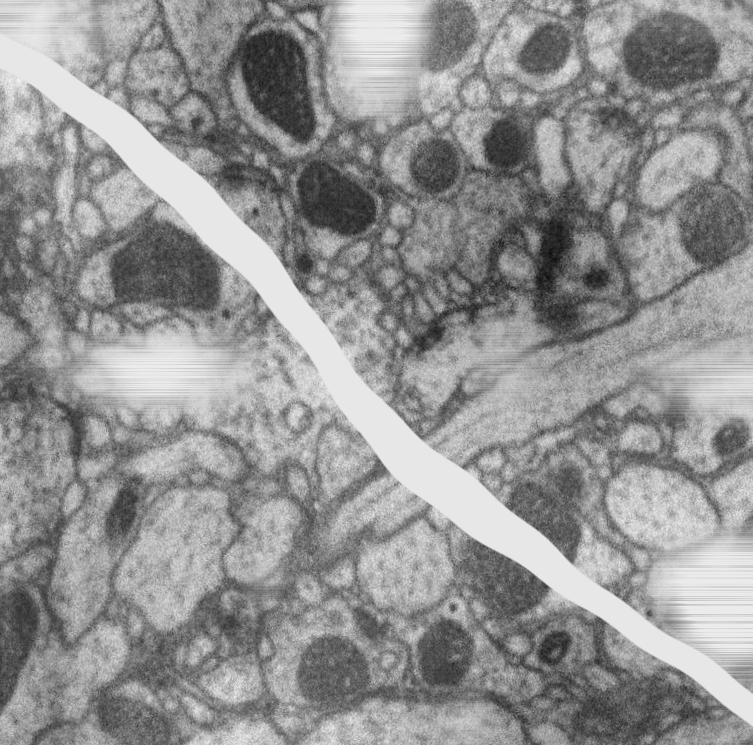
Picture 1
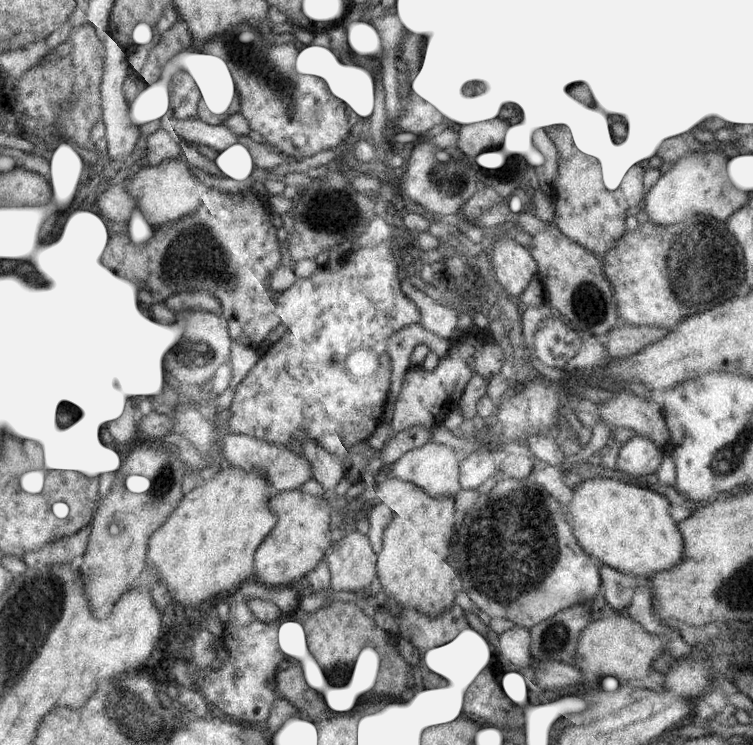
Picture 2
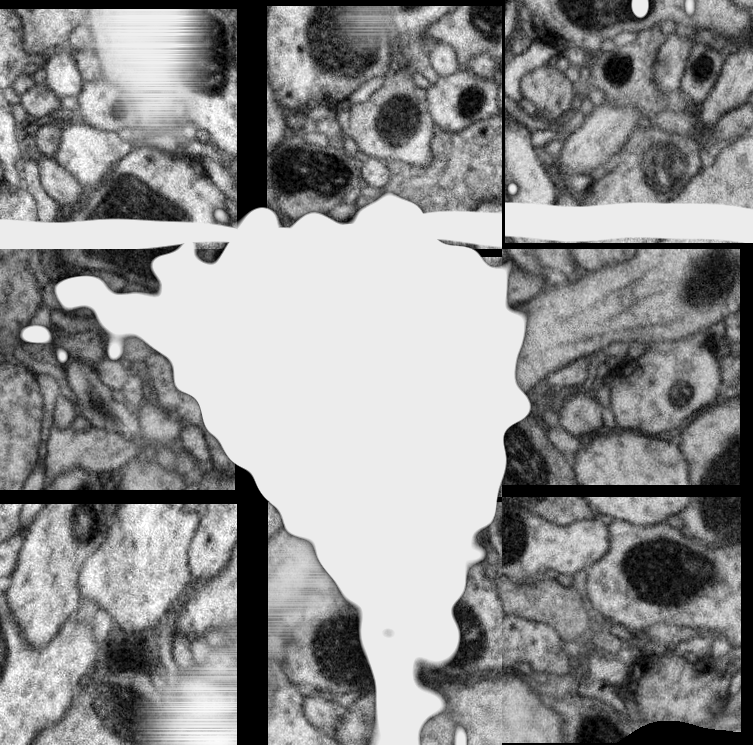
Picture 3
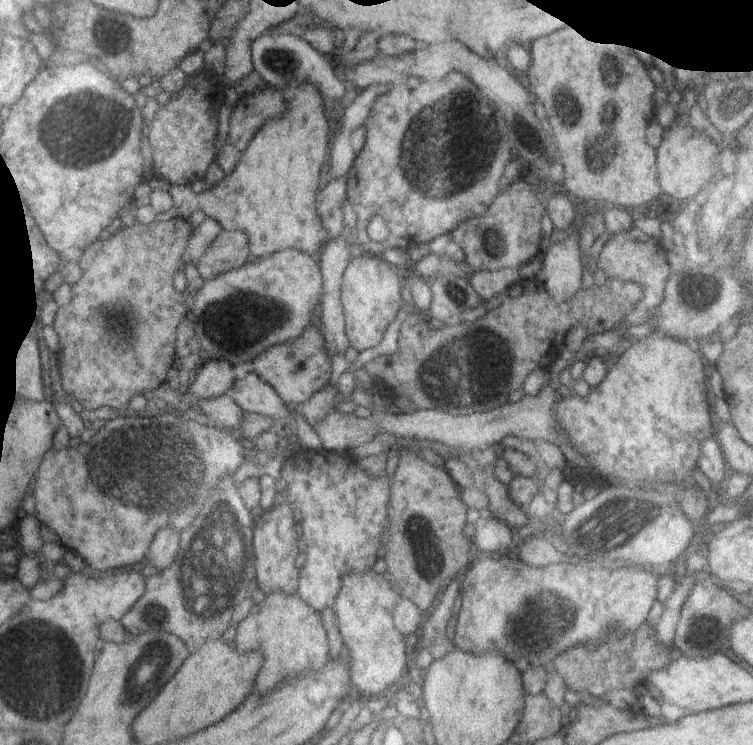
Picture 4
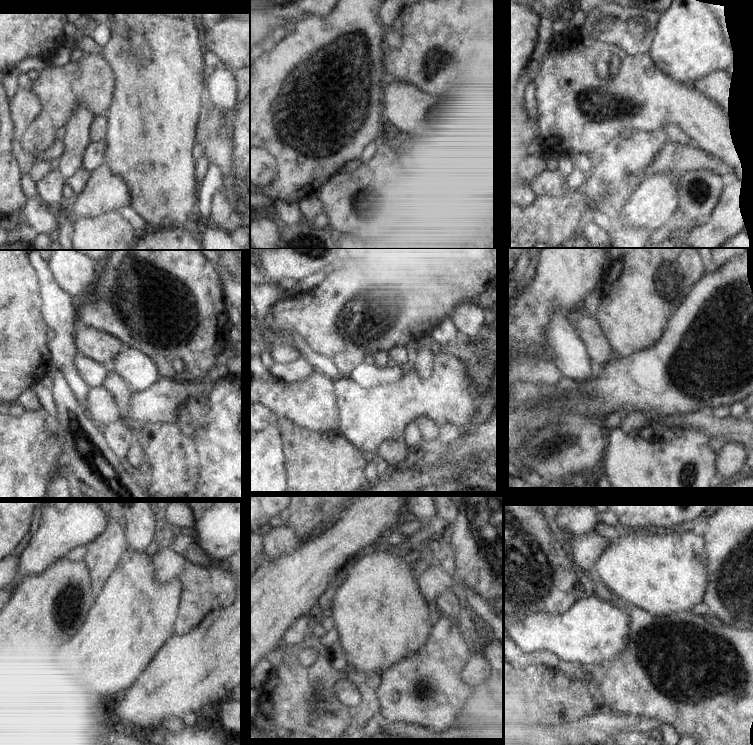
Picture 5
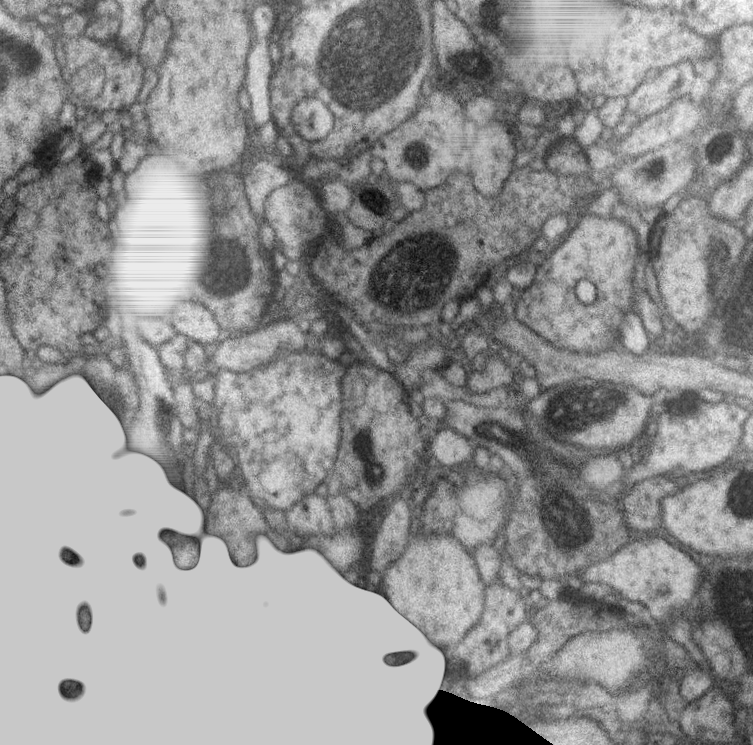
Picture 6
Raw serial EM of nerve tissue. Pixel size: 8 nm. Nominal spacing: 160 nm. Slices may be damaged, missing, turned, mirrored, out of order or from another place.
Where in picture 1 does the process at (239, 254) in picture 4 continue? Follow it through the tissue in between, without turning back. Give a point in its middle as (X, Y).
(129, 192)

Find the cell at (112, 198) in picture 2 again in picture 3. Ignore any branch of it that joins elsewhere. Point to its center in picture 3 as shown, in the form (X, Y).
(61, 187)

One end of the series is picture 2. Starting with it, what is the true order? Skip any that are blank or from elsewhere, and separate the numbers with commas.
2, 1, 3, 5, 6, 4

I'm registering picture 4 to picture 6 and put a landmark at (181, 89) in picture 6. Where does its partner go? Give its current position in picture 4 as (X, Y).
(257, 160)

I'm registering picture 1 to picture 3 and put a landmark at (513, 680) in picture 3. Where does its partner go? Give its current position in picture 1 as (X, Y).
(536, 729)

